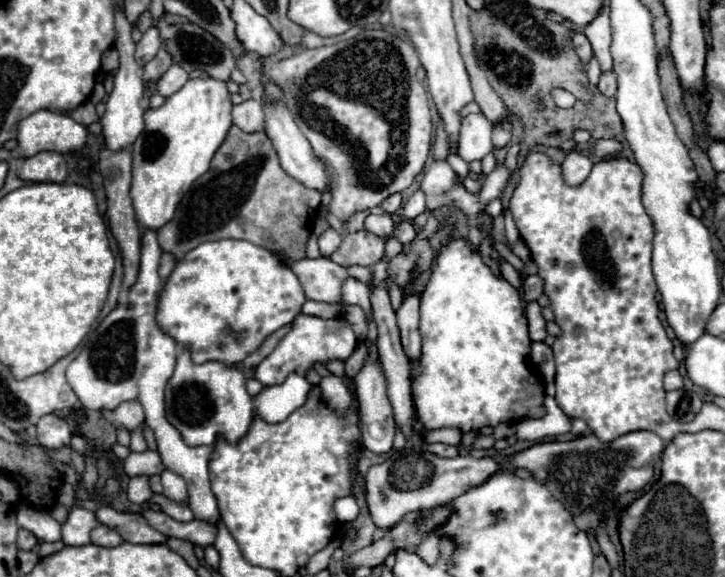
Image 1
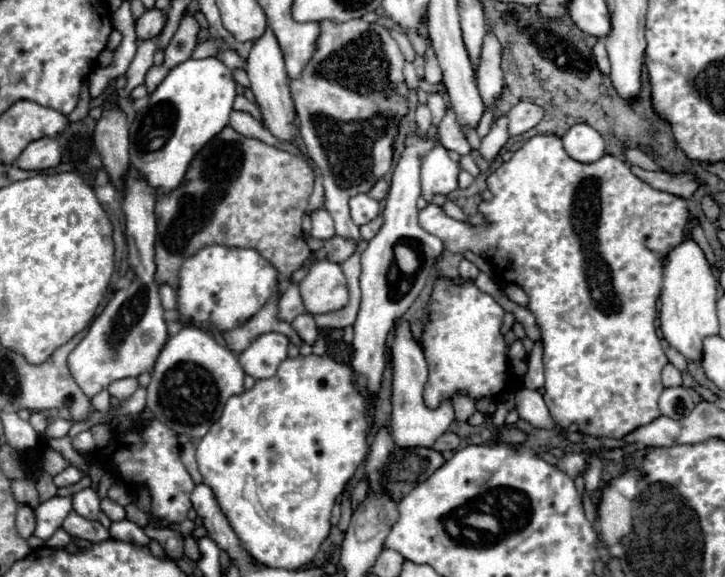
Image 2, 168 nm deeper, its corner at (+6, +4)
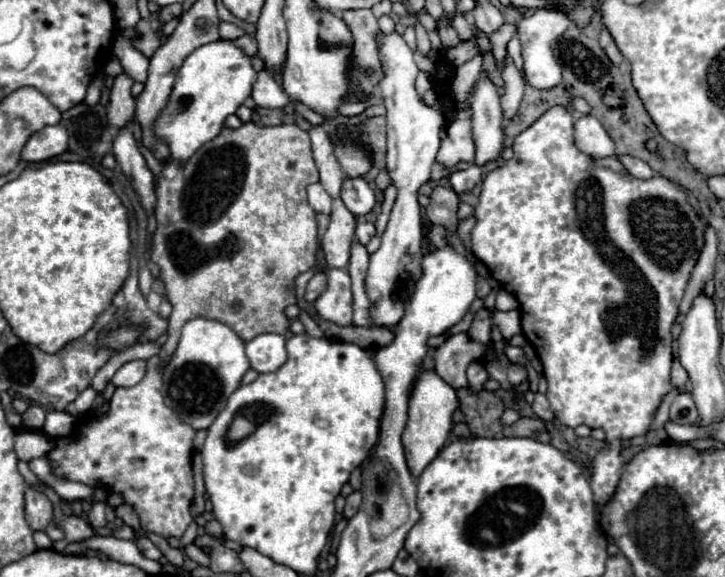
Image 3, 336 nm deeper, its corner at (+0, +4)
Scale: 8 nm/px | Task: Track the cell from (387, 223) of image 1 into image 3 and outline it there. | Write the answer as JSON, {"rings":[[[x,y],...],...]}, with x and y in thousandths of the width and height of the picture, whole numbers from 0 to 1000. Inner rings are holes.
{"rings":[[[476,310],[470,324],[470,345],[476,359],[490,373],[506,373],[517,359],[517,334],[503,310]]]}

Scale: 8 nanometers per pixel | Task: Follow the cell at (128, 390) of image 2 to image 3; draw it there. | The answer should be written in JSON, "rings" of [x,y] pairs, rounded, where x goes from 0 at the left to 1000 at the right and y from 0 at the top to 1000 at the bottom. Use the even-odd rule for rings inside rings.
{"rings":[[[178,626],[172,629],[153,657],[159,671],[183,671],[189,667],[203,646],[203,629],[200,626]]]}

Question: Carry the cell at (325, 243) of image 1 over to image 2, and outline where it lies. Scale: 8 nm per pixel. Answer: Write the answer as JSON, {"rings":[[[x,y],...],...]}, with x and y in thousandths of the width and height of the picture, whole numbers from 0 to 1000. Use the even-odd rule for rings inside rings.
{"rings":[[[448,359],[429,366],[429,407],[437,414],[457,414],[462,411],[462,397],[459,397],[459,376],[454,373],[454,366]]]}

